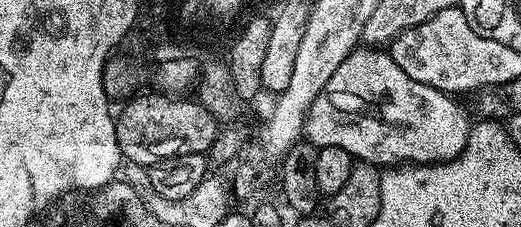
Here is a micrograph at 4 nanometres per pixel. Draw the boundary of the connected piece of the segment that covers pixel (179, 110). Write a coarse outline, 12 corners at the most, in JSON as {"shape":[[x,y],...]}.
{"shape":[[136,96],[115,117],[125,161],[207,153],[218,120],[199,99]]}

